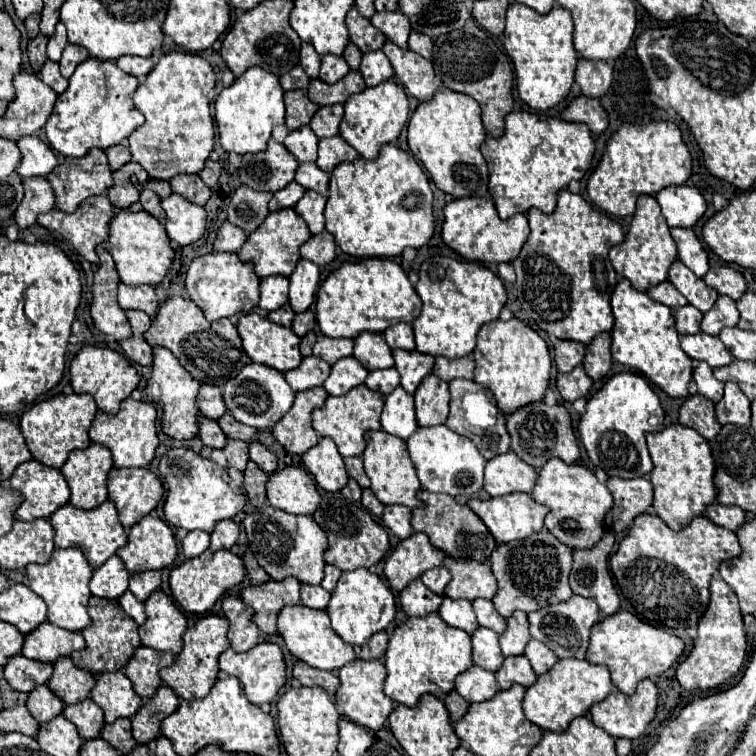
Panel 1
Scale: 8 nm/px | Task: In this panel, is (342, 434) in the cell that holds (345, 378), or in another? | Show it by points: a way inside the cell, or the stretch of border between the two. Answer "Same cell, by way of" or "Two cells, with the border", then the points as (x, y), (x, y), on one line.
Two cells, with the border (330, 395), (343, 396), (343, 394), (347, 394), (347, 392), (350, 392), (353, 388), (356, 388), (357, 386), (360, 386), (361, 384), (365, 383)

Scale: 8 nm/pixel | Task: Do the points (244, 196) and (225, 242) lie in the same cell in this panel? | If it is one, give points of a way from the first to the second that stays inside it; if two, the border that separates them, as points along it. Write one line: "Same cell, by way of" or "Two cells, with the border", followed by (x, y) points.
Two cells, with the border (227, 220), (231, 222), (231, 224), (235, 224), (235, 226), (241, 228), (241, 230), (244, 230), (248, 235)

